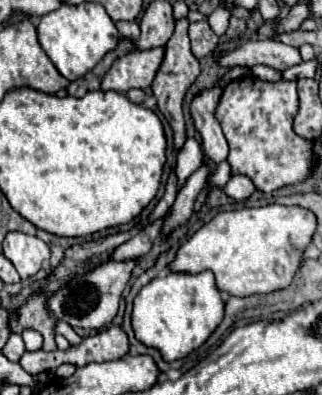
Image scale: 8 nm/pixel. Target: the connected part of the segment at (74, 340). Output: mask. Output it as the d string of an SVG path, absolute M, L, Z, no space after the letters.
M58 322L56 324L56 334L62 334L72 346L78 346L80 342L82 342L82 338L72 330L72 326L70 324L66 324L66 322Z

